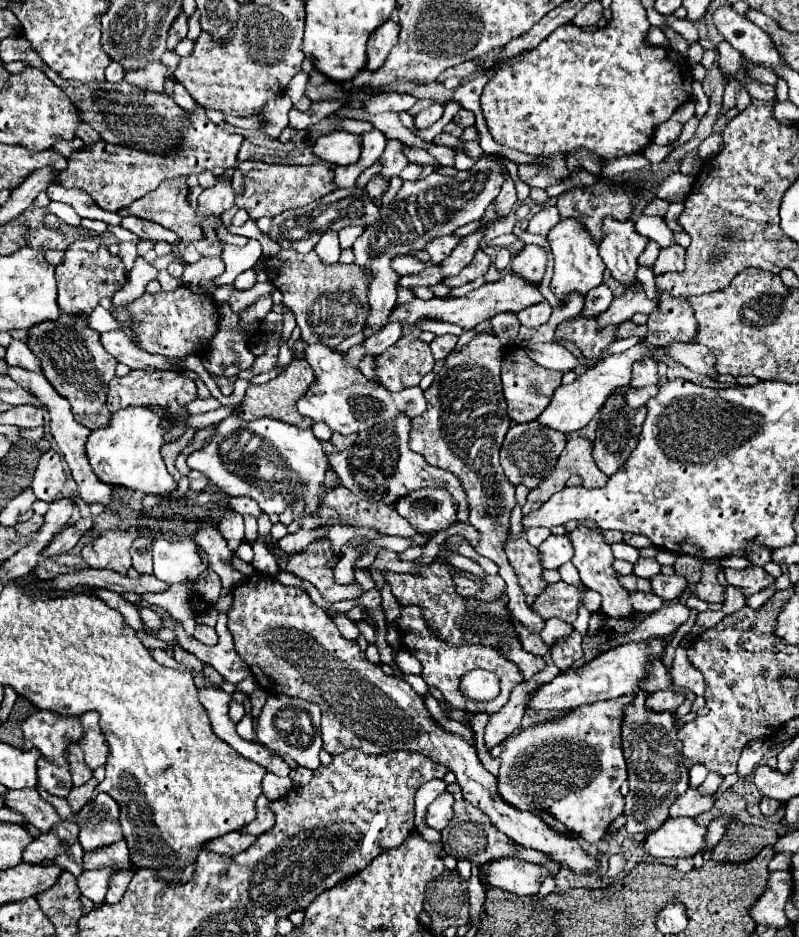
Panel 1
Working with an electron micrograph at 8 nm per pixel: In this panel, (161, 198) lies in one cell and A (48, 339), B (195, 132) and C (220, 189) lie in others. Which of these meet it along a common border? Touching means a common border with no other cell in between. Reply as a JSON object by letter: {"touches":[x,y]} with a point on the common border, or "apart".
{"A":"apart","B":{"touches":[149,192]},"C":{"touches":[197,220]}}

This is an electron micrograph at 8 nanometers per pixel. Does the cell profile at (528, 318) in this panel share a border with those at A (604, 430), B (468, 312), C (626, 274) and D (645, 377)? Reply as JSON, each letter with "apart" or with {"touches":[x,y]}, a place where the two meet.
{"A":"apart","B":{"touches":[530,305]},"C":"apart","D":"apart"}

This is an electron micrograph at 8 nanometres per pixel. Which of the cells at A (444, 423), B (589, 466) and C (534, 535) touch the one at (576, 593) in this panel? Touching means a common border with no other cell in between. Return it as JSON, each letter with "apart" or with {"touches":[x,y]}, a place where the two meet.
{"A":{"touches":[536,614]},"B":"apart","C":"apart"}

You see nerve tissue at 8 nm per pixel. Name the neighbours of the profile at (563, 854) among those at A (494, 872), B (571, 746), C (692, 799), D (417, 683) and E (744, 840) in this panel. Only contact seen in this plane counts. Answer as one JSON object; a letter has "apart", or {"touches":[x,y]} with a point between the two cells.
{"A":{"touches":[558,862]},"B":{"touches":[508,801]},"C":"apart","D":{"touches":[413,689]},"E":"apart"}

